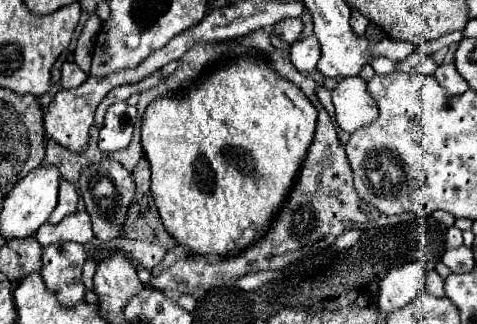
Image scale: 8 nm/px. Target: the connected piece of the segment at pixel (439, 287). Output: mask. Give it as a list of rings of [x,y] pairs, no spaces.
[[[427,271],[427,287],[425,287],[425,291],[429,291],[435,297],[443,297],[445,295],[443,279],[439,277],[437,271]]]

